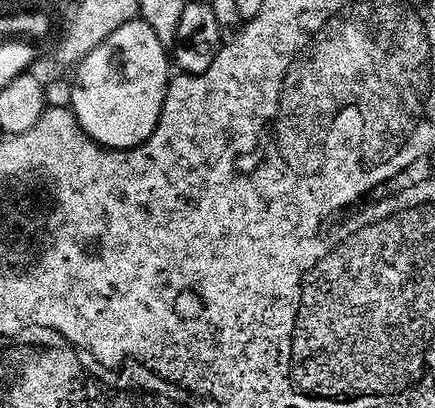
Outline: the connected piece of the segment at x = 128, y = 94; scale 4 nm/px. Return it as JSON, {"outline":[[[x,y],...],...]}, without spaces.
{"outline":[[[131,19],[126,25],[114,29],[114,33],[110,33],[110,37],[102,41],[102,45],[90,49],[90,53],[83,55],[79,63],[75,64],[76,76],[70,79],[70,110],[76,115],[80,128],[101,147],[127,149],[145,143],[156,128],[156,122],[162,113],[164,95],[168,92],[170,78],[168,67],[170,68],[170,55],[166,44],[154,37],[154,29],[150,29],[150,25],[146,25],[143,19]]]}

